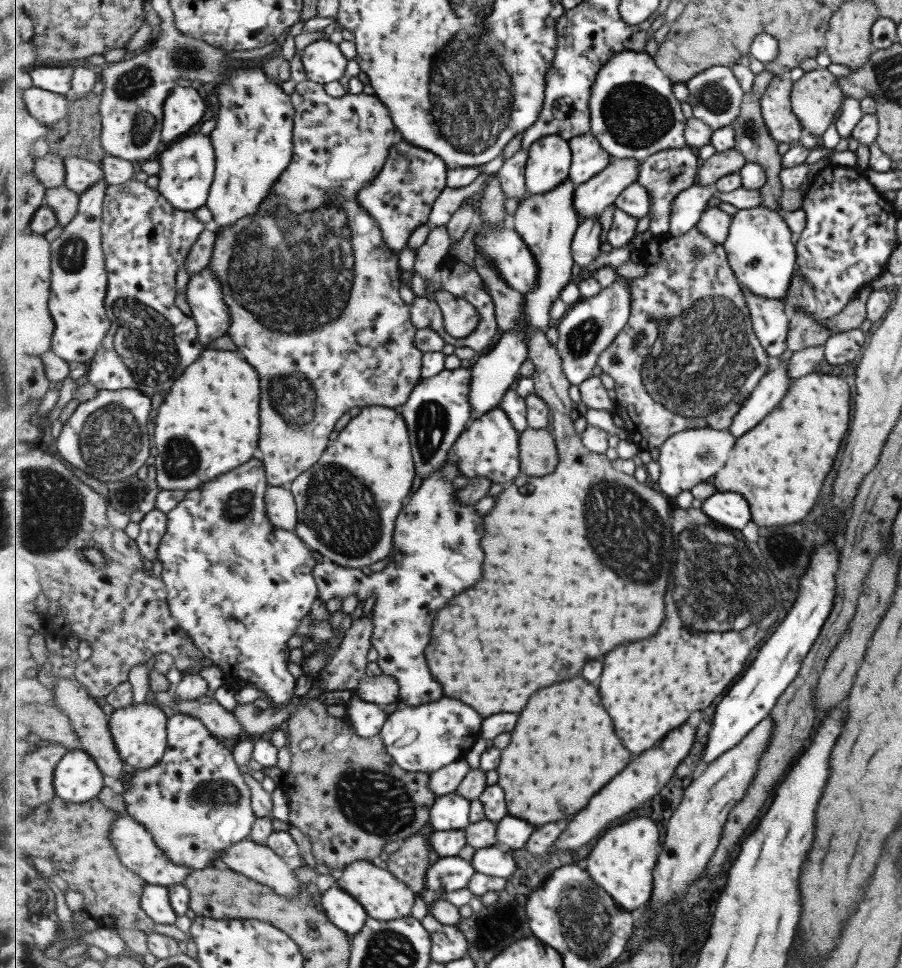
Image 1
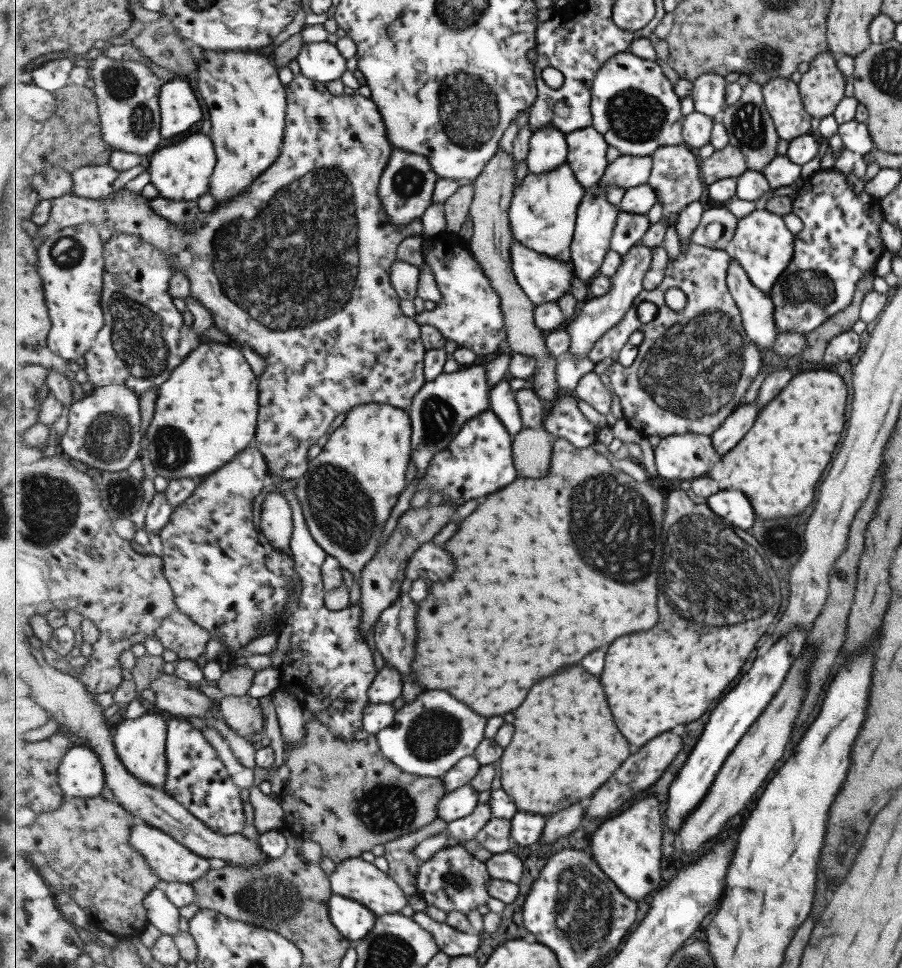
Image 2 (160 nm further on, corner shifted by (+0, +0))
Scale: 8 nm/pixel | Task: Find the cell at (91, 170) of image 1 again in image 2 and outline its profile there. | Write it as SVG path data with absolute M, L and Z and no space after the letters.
M113 165L84 166L72 173L73 195L85 198L102 199L120 191L127 182L137 178L141 172L147 171L145 166L120 171Z

